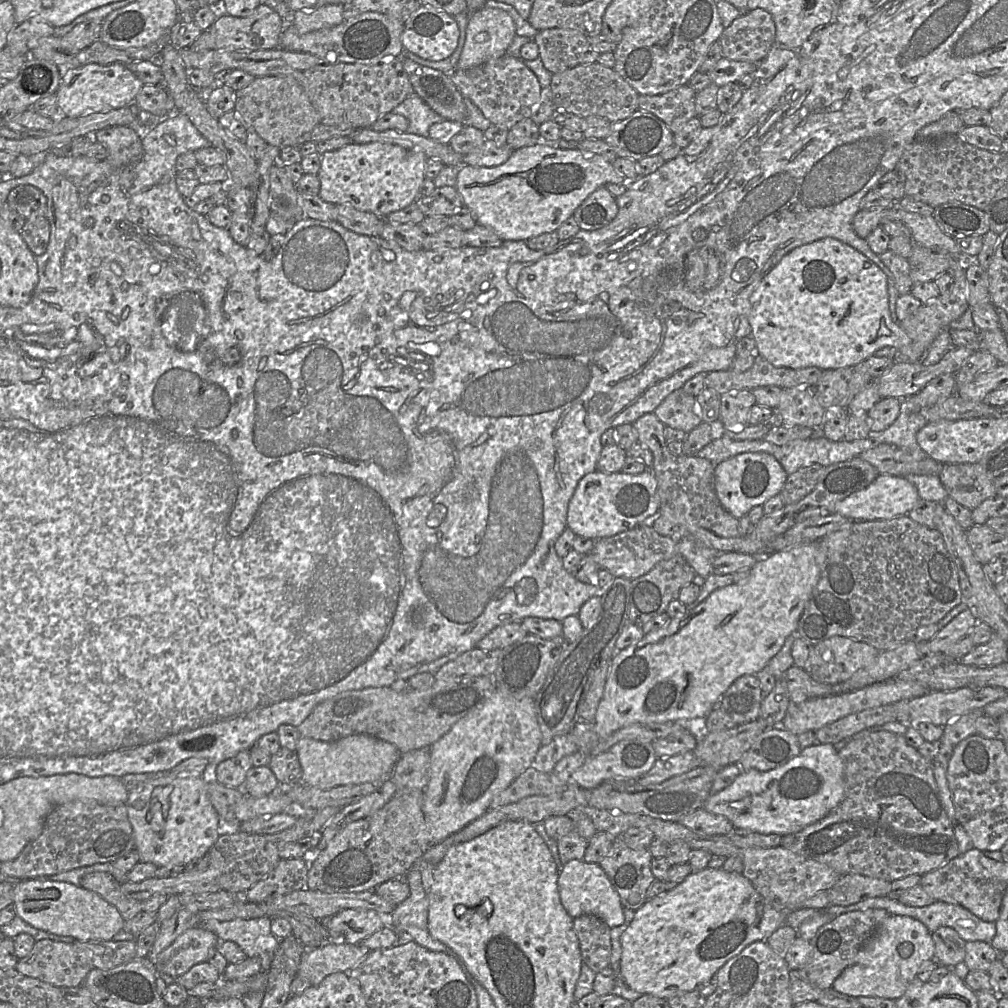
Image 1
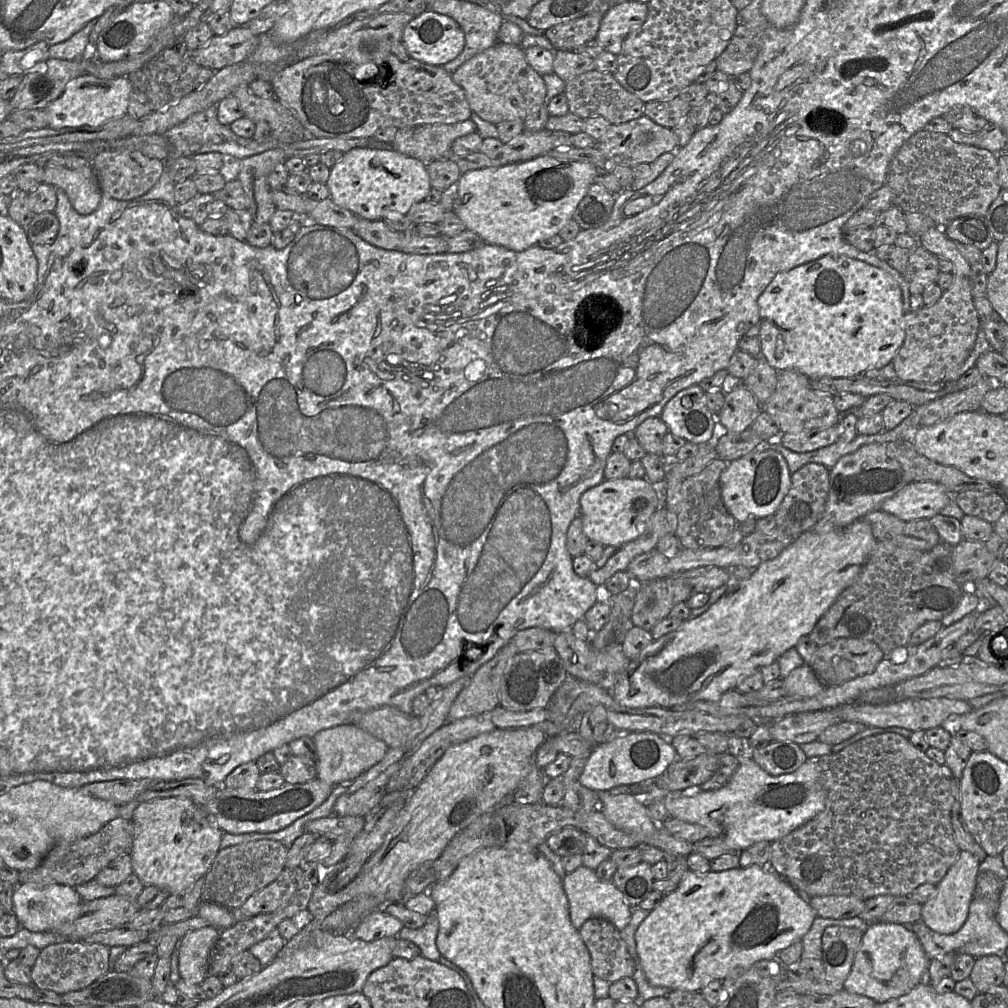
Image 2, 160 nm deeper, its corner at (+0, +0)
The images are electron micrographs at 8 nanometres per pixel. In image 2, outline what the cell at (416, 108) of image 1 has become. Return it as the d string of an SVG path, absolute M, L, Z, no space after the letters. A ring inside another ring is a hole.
M465 120L455 124L423 124L397 130L393 147L398 152L419 159L425 164L448 159L453 142L476 132L476 124Z

